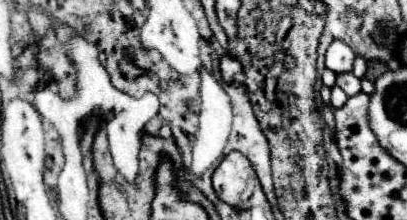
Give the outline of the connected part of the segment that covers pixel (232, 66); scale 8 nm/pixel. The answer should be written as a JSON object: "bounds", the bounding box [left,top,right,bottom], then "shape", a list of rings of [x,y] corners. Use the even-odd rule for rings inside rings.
{"bounds":[220,55,242,85],"shape":[[[224,55],[222,57],[222,61],[220,61],[220,75],[222,75],[222,83],[226,83],[226,85],[230,85],[230,83],[234,83],[234,77],[236,77],[236,73],[240,73],[242,71],[242,67],[240,67],[240,63],[232,57],[232,55]]]}

